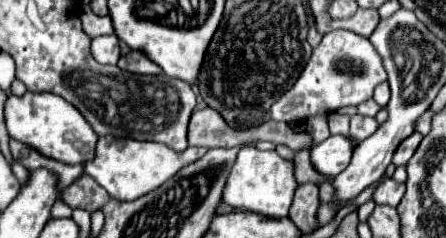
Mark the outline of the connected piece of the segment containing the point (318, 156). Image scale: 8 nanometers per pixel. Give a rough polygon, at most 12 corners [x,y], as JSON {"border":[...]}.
{"border":[[329,136],[311,148],[313,166],[337,176],[349,164],[355,144]]}

